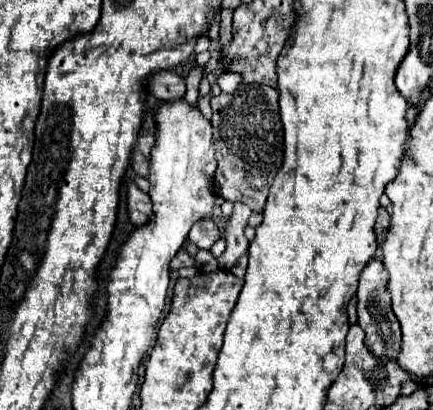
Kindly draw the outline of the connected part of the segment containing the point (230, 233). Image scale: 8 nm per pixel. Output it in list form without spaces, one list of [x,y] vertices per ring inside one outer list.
[[[235,202],[233,208],[233,214],[229,216],[227,224],[225,224],[225,240],[227,240],[227,248],[225,252],[217,258],[219,266],[229,270],[249,248],[249,240],[245,238],[243,230],[247,226],[247,218],[251,216],[251,210],[249,206],[241,204],[241,202]]]

